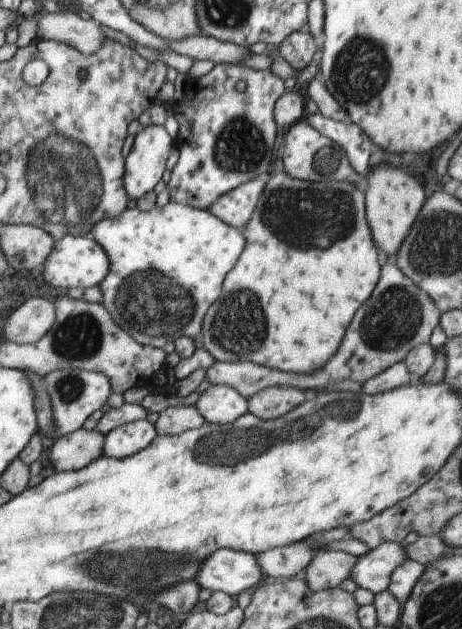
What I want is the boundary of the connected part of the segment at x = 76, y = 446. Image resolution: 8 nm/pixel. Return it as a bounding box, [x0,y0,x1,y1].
[50,428,105,471]

